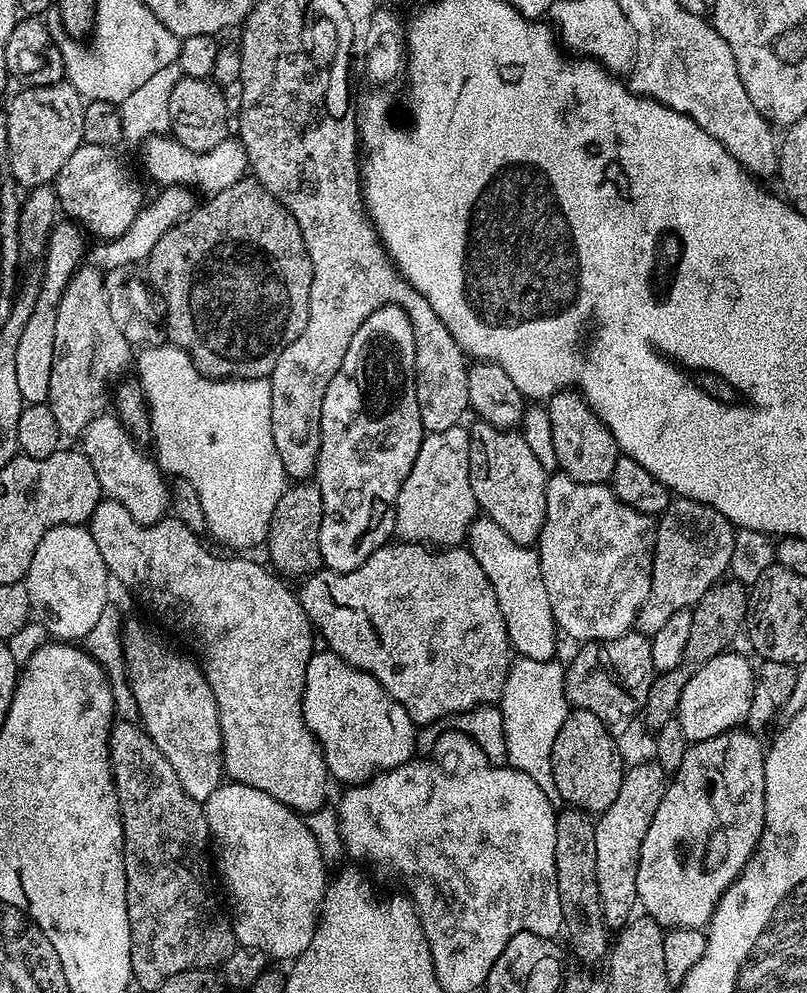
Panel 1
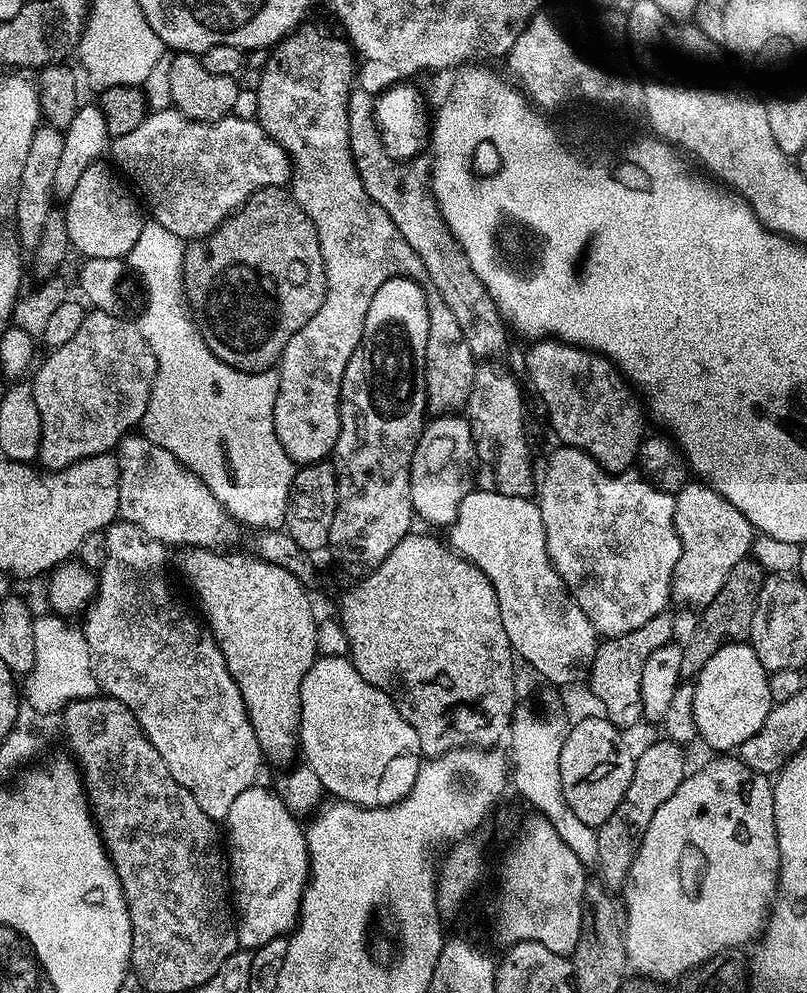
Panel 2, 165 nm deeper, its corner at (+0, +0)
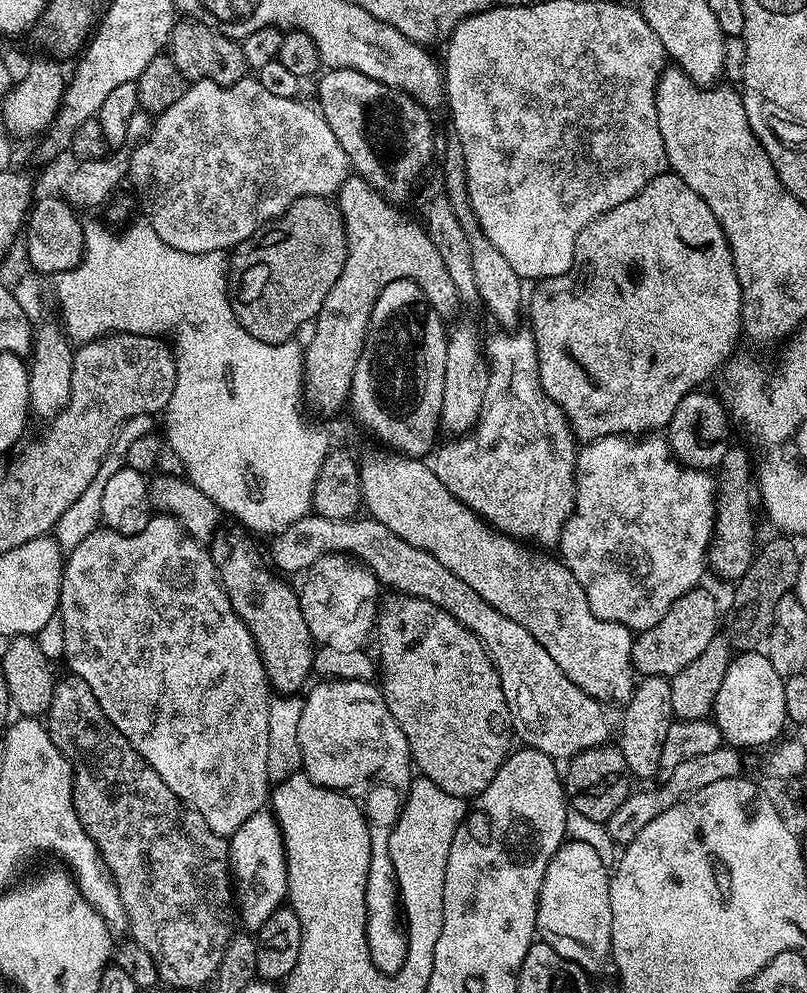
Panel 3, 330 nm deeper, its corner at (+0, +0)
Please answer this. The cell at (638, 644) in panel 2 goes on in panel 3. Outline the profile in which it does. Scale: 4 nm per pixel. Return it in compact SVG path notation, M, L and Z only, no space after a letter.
M697 586L687 592L674 606L670 606L668 613L650 630L639 633L632 642L632 666L641 677L662 676L671 678L678 675L710 642L717 639L716 632L716 600L704 589Z

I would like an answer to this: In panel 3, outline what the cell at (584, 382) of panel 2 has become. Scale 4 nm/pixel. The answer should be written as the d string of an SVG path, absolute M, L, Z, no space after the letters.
M665 170L659 176L654 177L646 186L642 186L642 190L638 190L638 194L634 194L634 198L622 202L622 206L614 206L614 210L606 210L606 214L602 214L589 222L582 230L582 234L578 234L578 238L576 239L576 258L571 272L567 272L564 276L551 276L545 280L535 281L533 288L536 289L533 290L532 297L529 295L526 300L526 320L528 316L526 324L536 343L538 378L542 382L542 390L562 410L562 414L568 420L568 425L572 427L573 436L580 442L597 440L598 438L606 438L607 436L622 436L625 434L632 438L639 438L645 434L656 434L661 430L667 429L670 418L674 418L674 410L678 410L678 402L682 402L682 398L686 398L688 392L697 391L703 385L700 384L703 380L710 379L719 368L721 371L727 365L728 361L733 359L734 353L737 351L737 349L735 350L736 339L741 339L742 336L742 325L740 323L740 283L736 277L736 268L732 265L732 251L728 245L726 234L722 230L718 218L714 218L710 206L706 206L703 198L698 194L694 194L694 190L690 190L690 186L686 186L686 182L682 182L682 178L678 178L675 172L671 170Z

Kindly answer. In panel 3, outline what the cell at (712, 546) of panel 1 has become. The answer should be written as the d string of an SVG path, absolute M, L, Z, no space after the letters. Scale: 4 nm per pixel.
M731 443L720 463L717 481L715 530L712 543L708 547L707 565L722 578L739 581L748 572L752 560L758 550L756 526L750 506L750 490L752 486L752 465L746 447Z

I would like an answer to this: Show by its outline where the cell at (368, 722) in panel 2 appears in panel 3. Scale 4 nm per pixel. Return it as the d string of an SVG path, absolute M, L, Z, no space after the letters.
M321 679L318 683L313 683L307 689L308 697L303 697L301 720L297 726L302 770L320 788L343 792L351 800L362 803L377 823L377 835L386 834L385 827L392 823L396 808L404 809L414 779L412 751L406 734L402 734L398 722L394 722L384 693L375 683L338 679Z

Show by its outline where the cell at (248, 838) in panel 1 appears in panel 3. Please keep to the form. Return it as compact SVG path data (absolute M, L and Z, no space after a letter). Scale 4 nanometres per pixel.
M271 811L255 812L228 840L228 859L230 872L234 877L234 904L238 909L238 920L245 924L248 930L259 930L288 899L288 854L284 850L284 836L280 832L280 824Z

